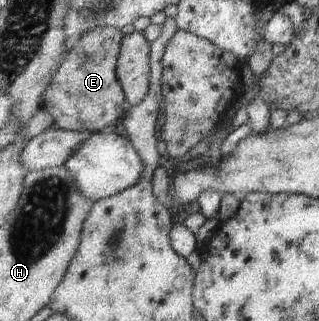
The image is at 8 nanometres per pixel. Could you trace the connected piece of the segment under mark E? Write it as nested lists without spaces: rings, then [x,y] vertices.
[[[96,27],[75,43],[66,54],[52,77],[48,90],[43,95],[42,107],[48,109],[54,117],[54,122],[61,130],[76,131],[77,133],[100,132],[100,129],[110,125],[117,125],[126,115],[126,100],[124,89],[117,75],[117,66],[125,35],[120,28]]]

